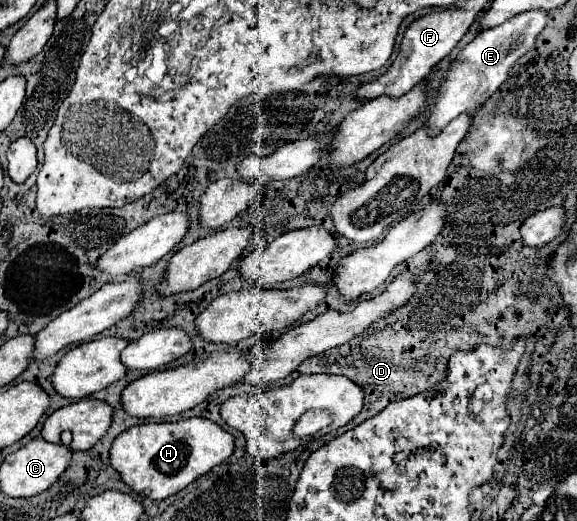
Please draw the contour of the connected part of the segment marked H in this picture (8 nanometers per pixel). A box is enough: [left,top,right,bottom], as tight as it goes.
[111,417,233,499]

